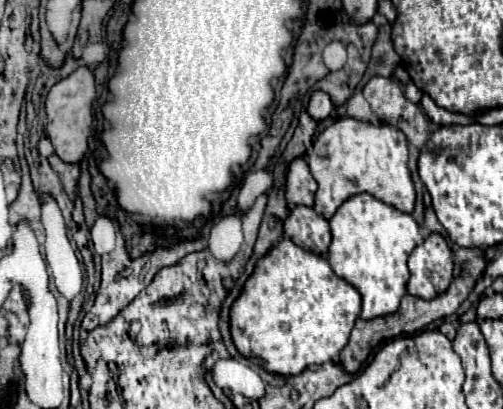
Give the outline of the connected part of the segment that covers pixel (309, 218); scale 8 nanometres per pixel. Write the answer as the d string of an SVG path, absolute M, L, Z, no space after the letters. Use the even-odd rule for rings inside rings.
M306 205L292 207L290 215L284 221L284 237L292 239L298 247L318 255L324 255L328 251L332 239L328 221Z

